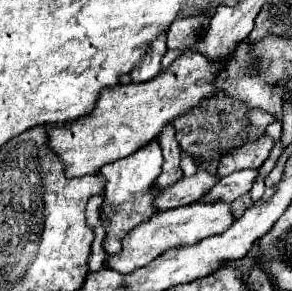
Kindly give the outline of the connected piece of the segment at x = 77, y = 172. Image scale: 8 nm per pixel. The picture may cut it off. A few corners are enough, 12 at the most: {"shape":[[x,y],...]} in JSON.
{"shape":[[186,50],[48,126],[70,178],[96,174],[214,98],[234,56]]}

